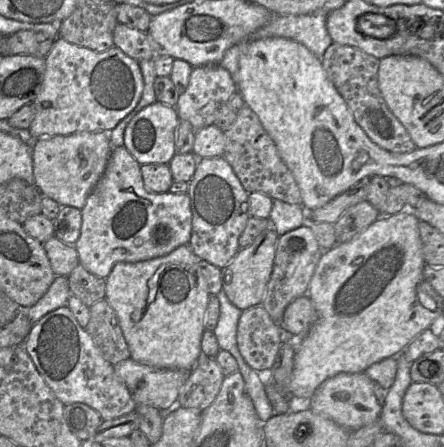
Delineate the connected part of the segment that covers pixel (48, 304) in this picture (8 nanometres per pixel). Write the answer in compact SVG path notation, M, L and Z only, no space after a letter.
M56 276L47 292L33 306L25 310L26 316L34 324L51 311L66 306L71 295L69 282L65 276Z

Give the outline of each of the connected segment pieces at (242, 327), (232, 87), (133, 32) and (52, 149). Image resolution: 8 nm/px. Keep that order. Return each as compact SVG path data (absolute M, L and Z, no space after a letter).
M255 306L242 312L236 339L245 362L263 376L275 365L283 332L262 306Z
M219 64L193 67L188 86L179 94L175 105L178 118L189 122L196 131L214 125L219 110L237 91L237 85L232 76Z
M118 23L113 32L113 40L115 47L137 61L157 57L157 44L148 33Z
M78 132L36 139L33 148L35 185L43 196L55 200L61 207L71 206L81 210L104 173L112 149L109 132Z

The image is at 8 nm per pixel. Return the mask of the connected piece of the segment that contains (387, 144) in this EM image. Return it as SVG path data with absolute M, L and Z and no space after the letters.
M332 43L325 51L322 65L329 79L345 100L355 121L366 135L384 150L393 153L408 153L416 148L409 133L395 117L383 99L378 86L380 59L357 47Z

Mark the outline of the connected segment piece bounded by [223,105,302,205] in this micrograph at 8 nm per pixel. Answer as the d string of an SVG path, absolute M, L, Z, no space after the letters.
M245 105L234 123L224 131L224 135L223 157L248 193L260 192L272 200L278 199L290 204L302 205L301 192L292 173L279 156L275 143L251 108Z

